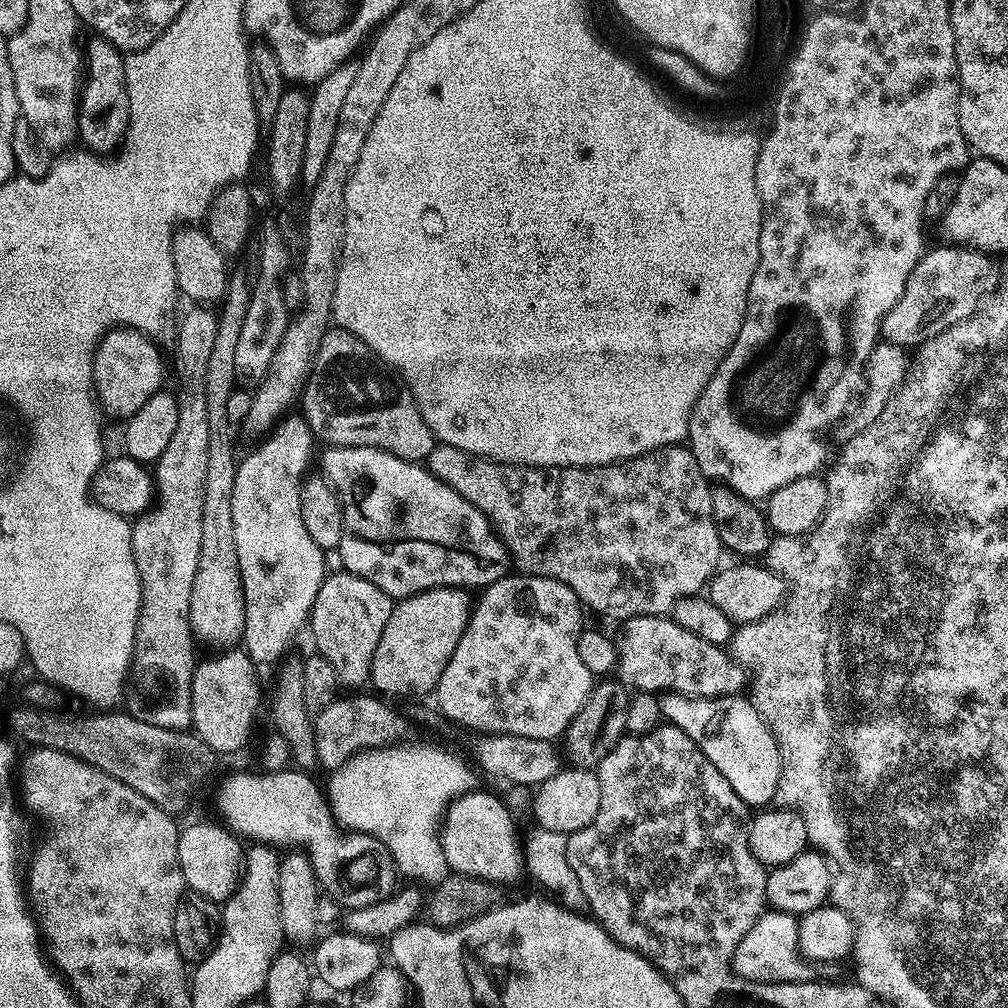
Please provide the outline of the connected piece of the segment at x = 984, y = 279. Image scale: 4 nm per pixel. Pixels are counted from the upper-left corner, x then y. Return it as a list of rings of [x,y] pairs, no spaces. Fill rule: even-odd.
[[[929,247],[914,266],[914,270],[902,290],[902,298],[898,298],[896,305],[884,315],[884,320],[880,323],[880,336],[887,343],[899,344],[905,350],[926,343],[930,338],[942,334],[942,330],[946,330],[972,315],[979,308],[980,301],[996,287],[998,268],[991,255],[978,252],[975,248],[947,247]]]

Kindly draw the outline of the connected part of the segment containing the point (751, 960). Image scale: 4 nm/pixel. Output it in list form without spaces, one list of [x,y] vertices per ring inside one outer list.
[[[765,911],[752,924],[752,929],[744,935],[742,942],[738,942],[732,955],[733,972],[743,980],[753,980],[759,984],[795,984],[809,979],[809,965],[800,955],[797,927],[797,917],[787,912]]]

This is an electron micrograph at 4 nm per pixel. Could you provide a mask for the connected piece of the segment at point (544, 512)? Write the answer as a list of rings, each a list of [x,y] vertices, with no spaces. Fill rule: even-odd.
[[[437,443],[430,450],[426,467],[433,476],[450,486],[466,502],[470,502],[487,518],[492,525],[492,531],[500,537],[504,547],[510,553],[510,560],[516,564],[521,573],[526,576],[541,576],[562,582],[574,590],[585,609],[593,608],[612,620],[623,622],[632,616],[663,616],[671,613],[673,605],[677,604],[683,596],[695,596],[705,591],[706,585],[712,579],[721,563],[720,552],[722,545],[718,533],[714,514],[711,512],[710,481],[698,466],[691,448],[687,446],[669,446],[635,456],[629,460],[622,460],[619,464],[599,464],[596,468],[529,468],[522,464],[499,464],[496,460],[487,460],[484,456],[475,456],[466,450],[458,450],[449,444]]]

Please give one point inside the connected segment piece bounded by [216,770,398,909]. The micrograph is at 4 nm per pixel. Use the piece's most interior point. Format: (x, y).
(286, 809)

